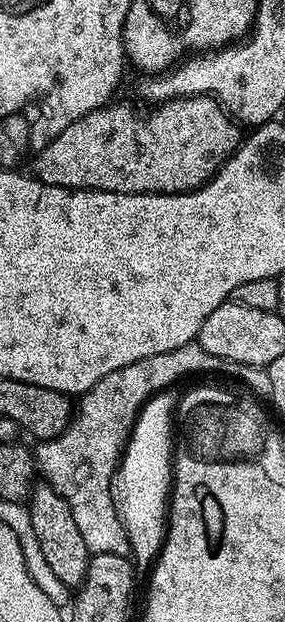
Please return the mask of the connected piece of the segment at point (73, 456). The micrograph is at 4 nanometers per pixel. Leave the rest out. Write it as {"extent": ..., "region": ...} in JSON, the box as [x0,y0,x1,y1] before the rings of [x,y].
{"extent":[37,344,267,558],"region":[[[198,344],[182,346],[145,356],[145,360],[117,368],[117,372],[109,372],[109,376],[97,380],[97,384],[78,399],[77,409],[67,427],[56,438],[38,443],[37,462],[42,477],[44,474],[46,485],[52,486],[69,504],[73,520],[77,520],[81,540],[85,540],[92,555],[116,554],[126,558],[131,553],[125,528],[115,510],[111,481],[139,410],[160,390],[178,383],[178,378],[199,374],[202,370],[224,370],[237,381],[244,382],[253,393],[267,394],[267,376],[260,367],[242,366],[209,356]]]}

